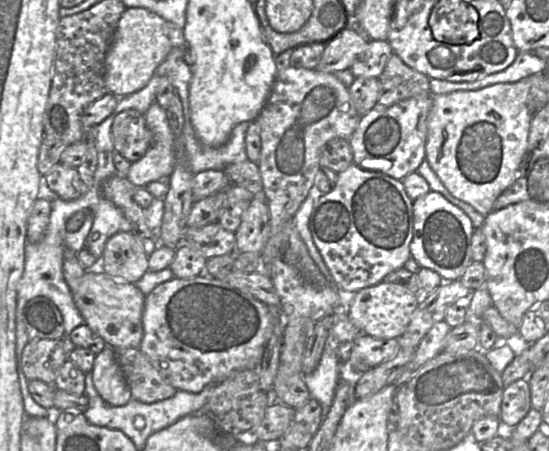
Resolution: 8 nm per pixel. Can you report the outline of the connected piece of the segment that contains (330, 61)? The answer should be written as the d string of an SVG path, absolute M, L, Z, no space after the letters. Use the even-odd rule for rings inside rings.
M350 24L325 43L321 60L315 69L335 73L349 69L368 42L367 36Z

